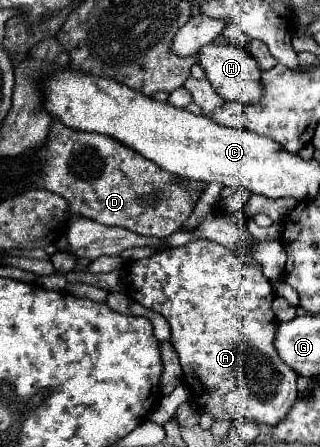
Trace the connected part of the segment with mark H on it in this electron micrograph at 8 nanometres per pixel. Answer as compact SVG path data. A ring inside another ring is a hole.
M212 42L208 46L202 46L198 62L206 70L208 82L212 84L212 88L228 102L252 104L252 102L260 100L260 94L264 94L264 88L260 86L262 70L260 70L260 66L256 66L256 58L252 58L246 48L238 48L232 44L230 46L216 46Z

